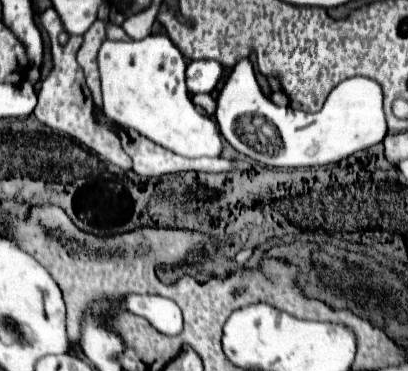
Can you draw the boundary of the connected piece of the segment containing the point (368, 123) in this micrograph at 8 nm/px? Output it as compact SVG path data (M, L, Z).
M240 60L218 94L216 120L222 136L238 152L270 168L326 166L380 144L388 132L382 86L372 78L356 76L340 82L332 92L336 94L330 94L324 108L316 114L288 106L280 108L262 94L250 62Z

